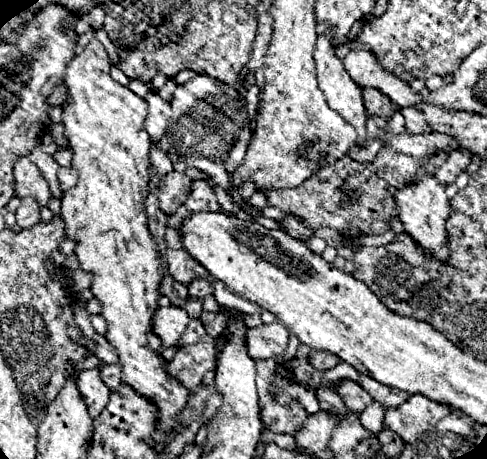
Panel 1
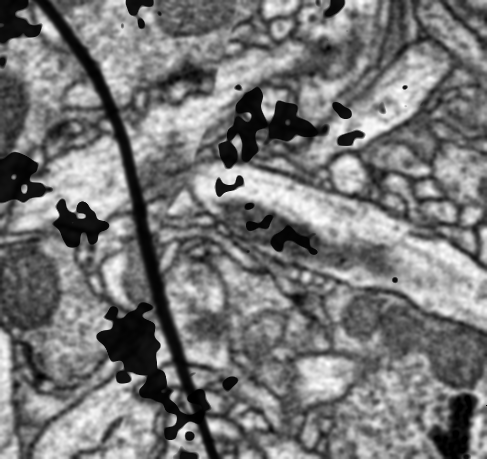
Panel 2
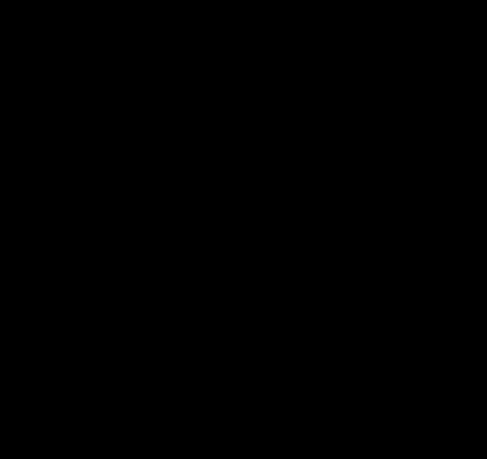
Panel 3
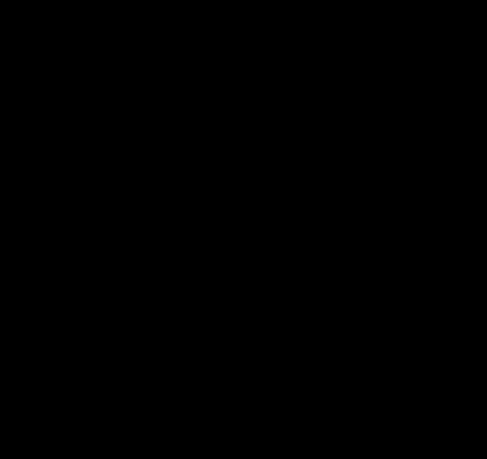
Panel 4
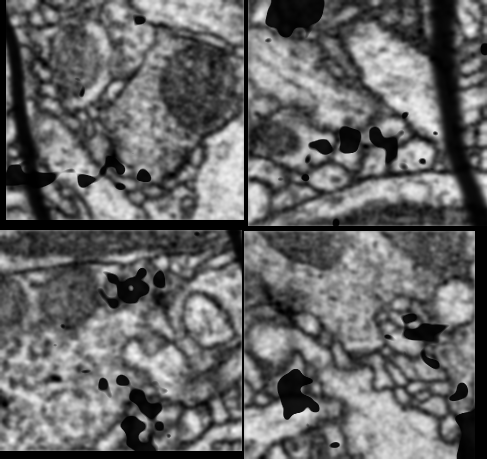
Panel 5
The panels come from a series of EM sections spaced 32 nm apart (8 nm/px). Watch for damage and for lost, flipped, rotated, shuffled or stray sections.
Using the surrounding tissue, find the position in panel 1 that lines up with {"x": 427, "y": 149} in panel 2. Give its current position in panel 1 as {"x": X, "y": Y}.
{"x": 295, "y": 419}

